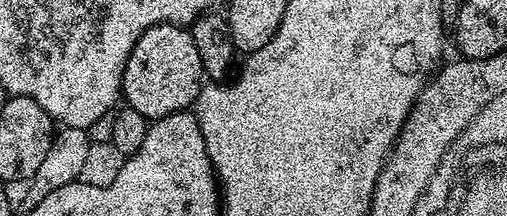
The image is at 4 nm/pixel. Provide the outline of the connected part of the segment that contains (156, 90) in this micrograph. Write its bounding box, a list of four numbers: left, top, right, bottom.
[122,23,205,121]

